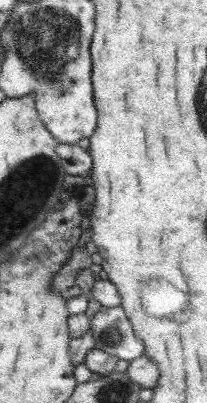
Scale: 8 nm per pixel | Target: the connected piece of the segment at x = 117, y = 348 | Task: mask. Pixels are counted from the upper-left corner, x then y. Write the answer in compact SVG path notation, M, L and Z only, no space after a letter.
M120 306L100 307L90 320L88 330L93 332L95 348L118 357L118 360L130 361L144 354L143 344L135 336L135 332Z

